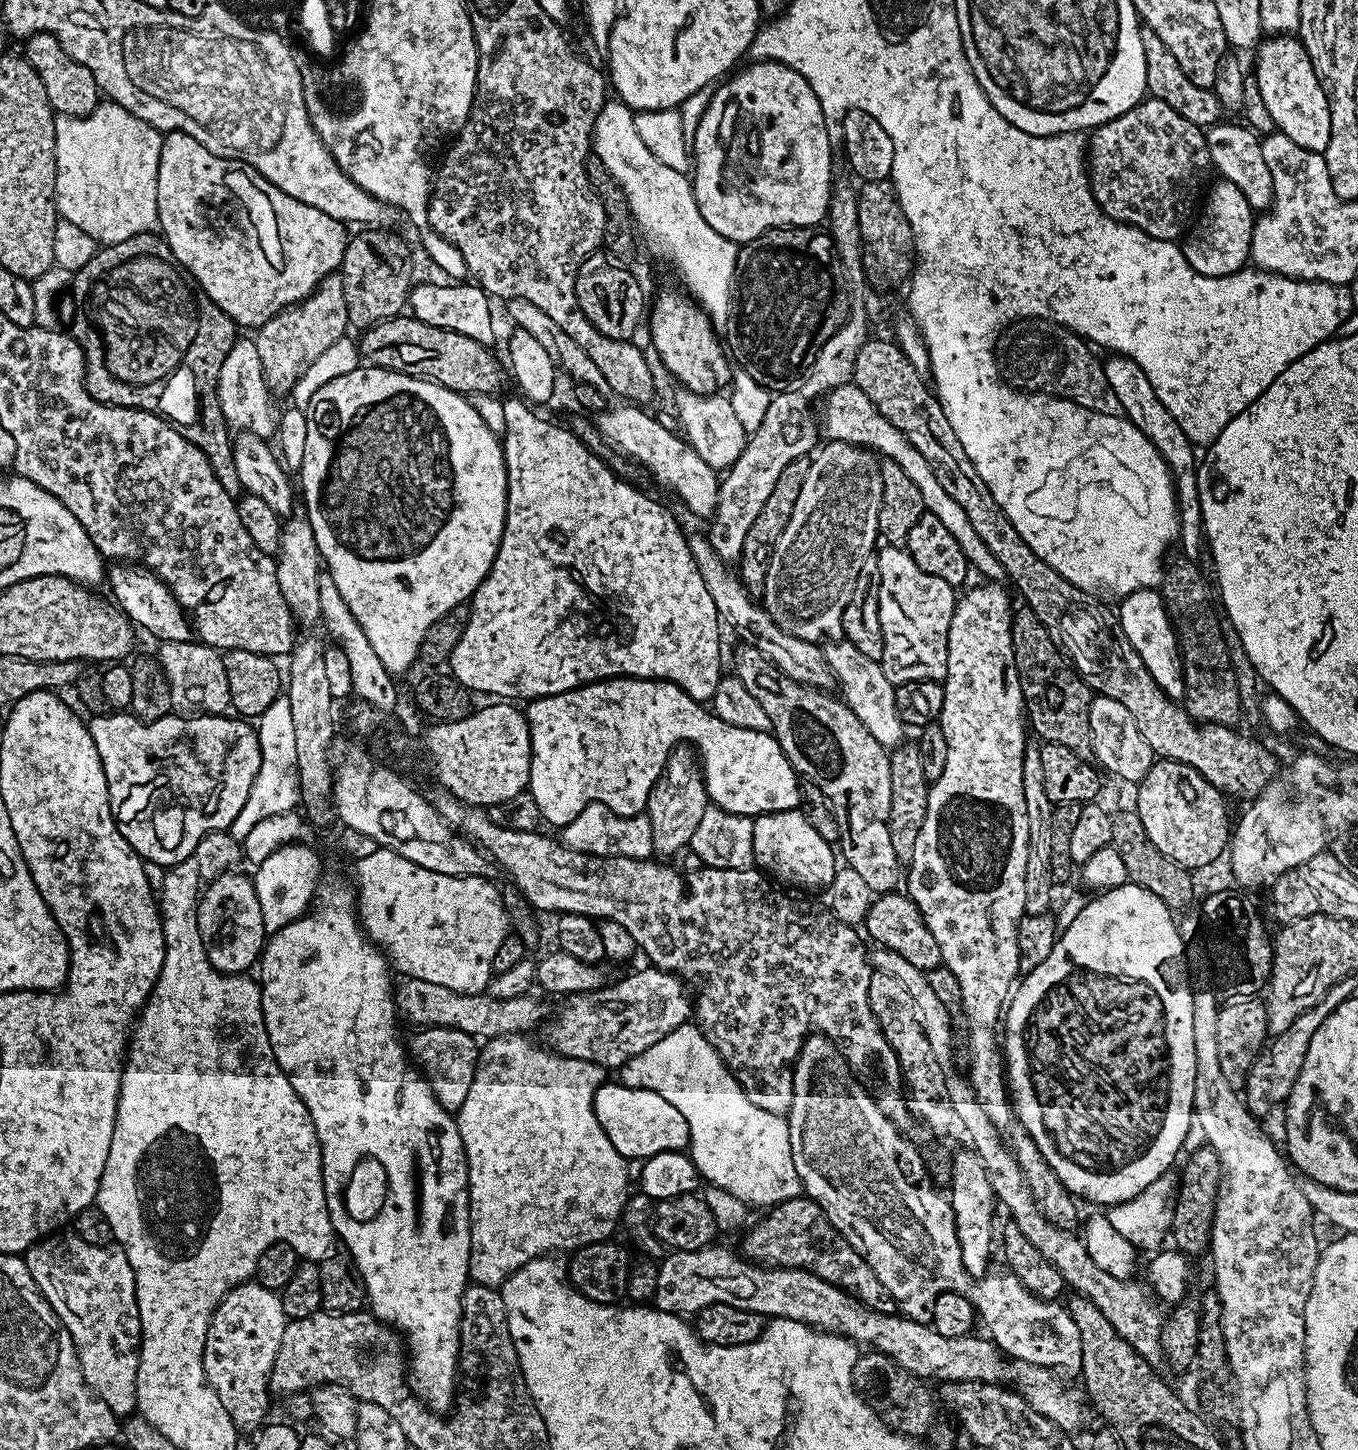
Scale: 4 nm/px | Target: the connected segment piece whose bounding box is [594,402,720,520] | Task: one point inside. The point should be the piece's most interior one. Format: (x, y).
(634, 434)

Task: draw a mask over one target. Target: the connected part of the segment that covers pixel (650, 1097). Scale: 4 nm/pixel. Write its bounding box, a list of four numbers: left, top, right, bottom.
[594,1082,690,1162]

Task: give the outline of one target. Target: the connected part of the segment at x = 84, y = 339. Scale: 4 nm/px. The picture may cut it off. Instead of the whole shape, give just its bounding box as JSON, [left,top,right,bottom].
[70,232,242,498]

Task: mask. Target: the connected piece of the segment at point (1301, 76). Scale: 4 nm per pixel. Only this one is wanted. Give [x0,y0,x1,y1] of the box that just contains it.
[1254,34,1330,153]

